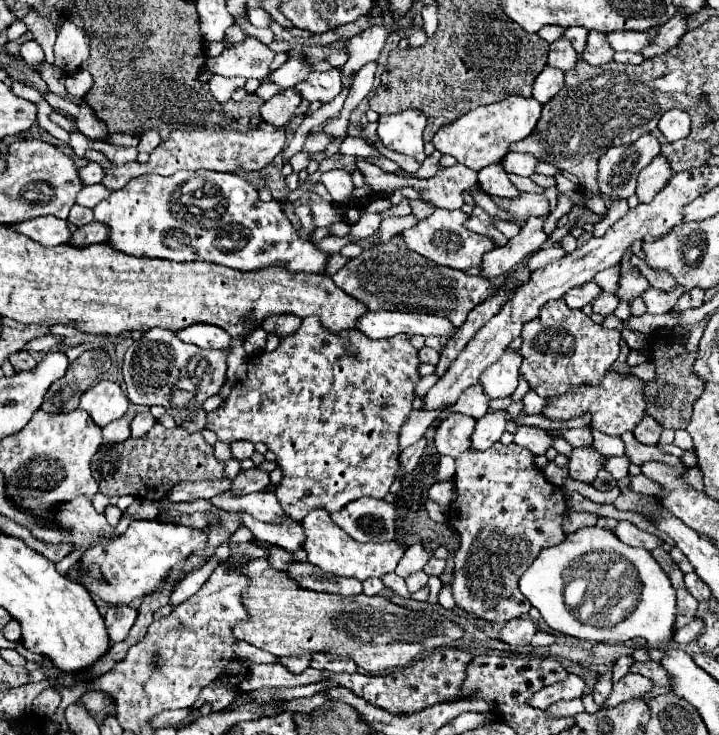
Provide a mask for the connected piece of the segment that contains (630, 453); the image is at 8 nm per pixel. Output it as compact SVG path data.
M630 431L622 435L622 441L624 441L624 445L626 445L626 453L624 453L624 455L626 455L628 461L634 463L634 465L642 465L642 463L646 463L646 461L650 461L650 459L668 461L668 463L672 463L672 465L682 465L680 459L666 455L660 447L646 447L646 445L640 445L638 441L634 441L634 435L632 435Z

